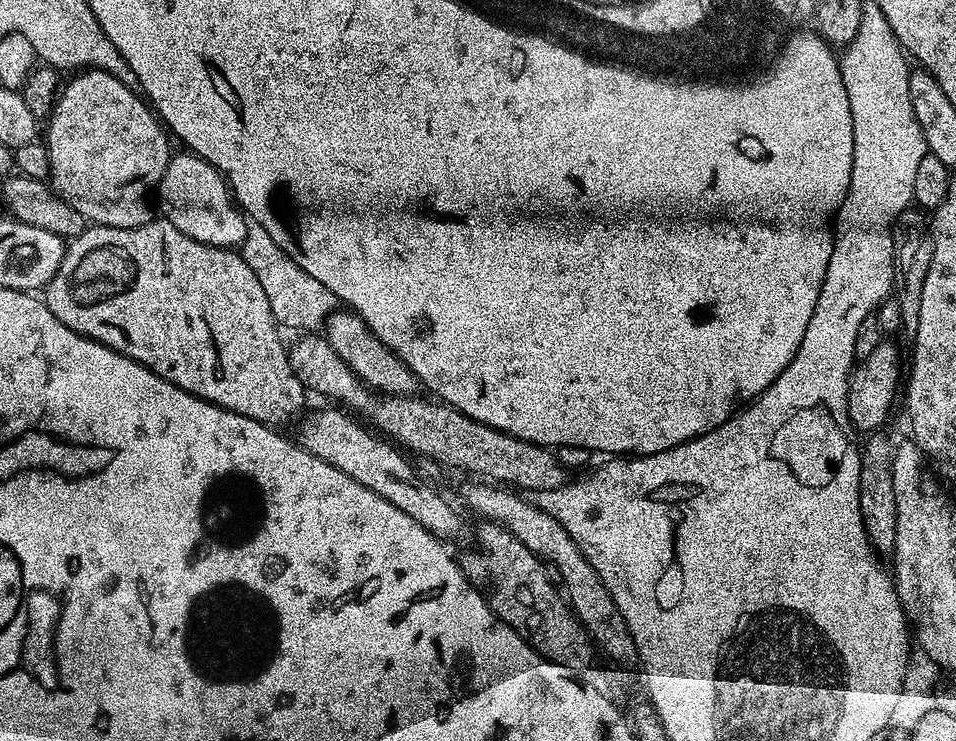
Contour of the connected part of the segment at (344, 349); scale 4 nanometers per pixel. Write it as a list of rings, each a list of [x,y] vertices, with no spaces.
[[[351,310],[333,312],[326,321],[326,339],[343,362],[346,362],[350,370],[368,388],[388,396],[411,396],[417,391],[418,381],[413,372],[372,333],[366,321],[355,312]]]

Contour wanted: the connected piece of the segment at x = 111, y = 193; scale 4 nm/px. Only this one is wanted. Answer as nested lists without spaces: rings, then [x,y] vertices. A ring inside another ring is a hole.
[[[97,68],[80,70],[75,73],[76,76],[72,81],[65,83],[61,87],[60,94],[56,98],[55,104],[52,106],[52,115],[47,117],[48,137],[46,143],[48,145],[48,153],[50,154],[50,187],[53,192],[58,193],[63,200],[70,202],[70,206],[74,206],[74,210],[78,210],[78,214],[84,216],[85,221],[91,222],[93,225],[101,228],[137,228],[143,224],[147,224],[153,219],[154,208],[148,205],[148,195],[153,195],[154,189],[159,185],[162,174],[168,165],[170,149],[168,149],[169,133],[166,131],[159,115],[150,107],[147,99],[132,84],[124,84],[114,74],[103,72]]]

